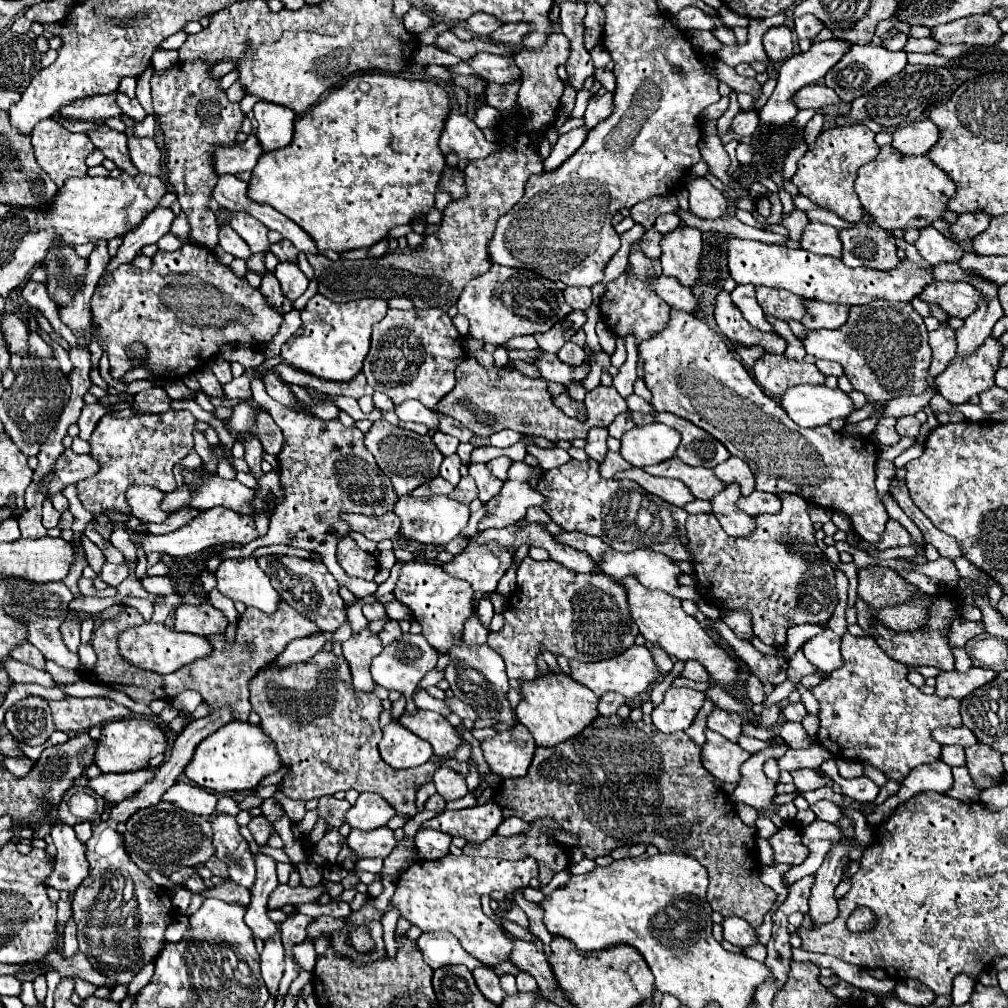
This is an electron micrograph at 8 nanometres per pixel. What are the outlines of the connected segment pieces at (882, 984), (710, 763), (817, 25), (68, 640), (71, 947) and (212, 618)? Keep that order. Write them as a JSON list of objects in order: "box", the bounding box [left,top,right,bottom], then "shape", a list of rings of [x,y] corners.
[{"box":[793,951,895,995],"shape":[[[803,951],[801,953],[793,953],[793,961],[799,961],[799,963],[815,963],[819,967],[831,969],[833,973],[837,973],[843,981],[863,989],[863,991],[871,991],[875,995],[879,993],[891,993],[893,987],[895,987],[895,979],[891,977],[885,977],[885,979],[875,979],[871,977],[865,969],[861,967],[855,967],[855,965],[849,965],[841,959],[831,957],[831,955],[815,955],[815,953],[809,953],[809,951]]]},{"box":[701,729,749,783],"shape":[[[707,729],[705,735],[707,735],[707,743],[703,745],[701,751],[703,767],[723,783],[739,783],[741,765],[749,759],[749,753],[715,731]]]},{"box":[795,15,823,39],"shape":[[[803,15],[803,17],[795,19],[795,33],[799,35],[799,39],[811,39],[821,29],[823,29],[821,21],[817,21],[817,17],[813,17],[813,15]]]},{"box":[61,621,81,653],"shape":[[[65,621],[61,625],[63,641],[65,641],[67,649],[73,653],[77,653],[77,649],[79,649],[79,629],[81,629],[81,625],[77,625],[77,621]]]},{"box":[63,919,77,957],"shape":[[[69,919],[65,927],[65,937],[63,937],[63,955],[73,957],[73,953],[77,953],[77,937],[75,937],[73,919]]]},{"box":[175,603,227,635],"shape":[[[211,603],[179,605],[175,609],[175,629],[193,635],[219,635],[227,629],[225,615]]]}]

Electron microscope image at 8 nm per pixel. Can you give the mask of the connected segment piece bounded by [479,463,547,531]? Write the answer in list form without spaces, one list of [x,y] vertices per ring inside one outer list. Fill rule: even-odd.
[[[513,463],[507,473],[507,481],[503,483],[501,491],[489,499],[487,513],[479,521],[479,529],[487,527],[505,527],[525,519],[529,507],[543,507],[545,497],[533,487],[529,481],[537,471],[525,463]]]

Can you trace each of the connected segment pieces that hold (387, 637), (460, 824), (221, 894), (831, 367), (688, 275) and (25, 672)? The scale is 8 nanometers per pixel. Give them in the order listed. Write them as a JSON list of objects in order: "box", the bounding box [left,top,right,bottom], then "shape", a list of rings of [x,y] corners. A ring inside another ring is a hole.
[{"box":[379,621,403,645],"shape":[[[387,621],[385,623],[385,627],[379,631],[379,639],[381,639],[381,643],[383,645],[389,645],[391,641],[397,641],[399,637],[403,635],[403,631],[401,631],[401,627],[399,627],[399,623],[397,621]]]},{"box":[421,803,503,845],"shape":[[[483,803],[469,809],[459,811],[443,811],[433,819],[427,819],[421,829],[437,829],[451,837],[463,837],[471,845],[479,845],[481,841],[487,841],[499,823],[503,821],[501,809],[497,809],[495,803]]]},{"box":[203,879,249,905],"shape":[[[227,879],[227,883],[223,887],[215,887],[203,893],[203,897],[215,897],[227,903],[241,903],[241,905],[249,905],[249,891],[237,883],[233,883],[231,879]]]},{"box":[815,359,843,377],"shape":[[[819,359],[815,365],[817,365],[817,367],[821,369],[821,373],[825,373],[825,375],[835,375],[835,377],[841,377],[841,375],[843,375],[841,365],[837,365],[837,363],[833,363],[833,361],[823,361],[823,359]]]},{"box":[661,225,703,287],"shape":[[[679,225],[661,239],[661,267],[669,277],[677,277],[685,287],[691,287],[697,279],[697,263],[701,257],[703,241],[697,227]]]},{"box":[3,659,57,687],"shape":[[[15,659],[5,661],[3,667],[9,669],[9,677],[13,677],[15,683],[37,683],[37,685],[43,685],[43,687],[57,687],[53,677],[47,671],[33,669],[33,667],[23,665],[23,663],[15,661]]]}]

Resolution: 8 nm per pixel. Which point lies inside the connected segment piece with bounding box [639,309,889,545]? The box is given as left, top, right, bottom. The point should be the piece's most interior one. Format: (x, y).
(688, 368)

